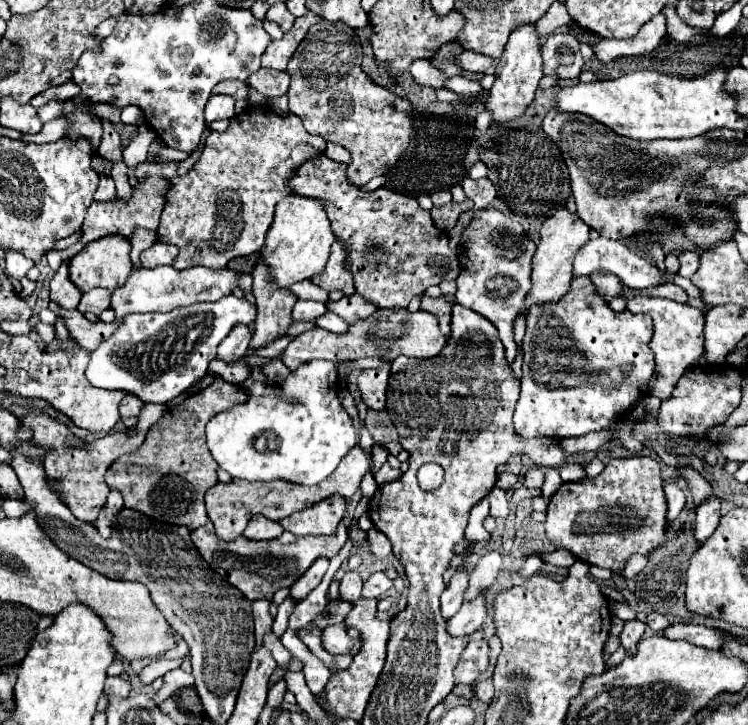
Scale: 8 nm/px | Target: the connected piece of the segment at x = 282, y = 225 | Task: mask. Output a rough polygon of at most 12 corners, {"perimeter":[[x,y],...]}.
{"perimeter":[[276,205],[260,261],[280,289],[324,271],[334,235],[324,205]]}

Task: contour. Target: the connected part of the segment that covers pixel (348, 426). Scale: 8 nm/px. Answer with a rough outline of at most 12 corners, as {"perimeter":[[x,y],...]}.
{"perimeter":[[334,363],[206,425],[238,479],[318,485],[358,443]]}

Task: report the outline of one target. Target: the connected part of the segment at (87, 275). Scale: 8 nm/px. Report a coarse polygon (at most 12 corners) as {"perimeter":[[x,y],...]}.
{"perimeter":[[126,237],[96,239],[70,259],[82,291],[114,291],[132,271]]}

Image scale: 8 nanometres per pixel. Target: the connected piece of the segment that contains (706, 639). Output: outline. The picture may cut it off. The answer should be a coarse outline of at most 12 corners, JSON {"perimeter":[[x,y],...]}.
{"perimeter":[[672,625],[668,639],[686,639],[698,647],[720,649],[722,629],[706,625]]}

